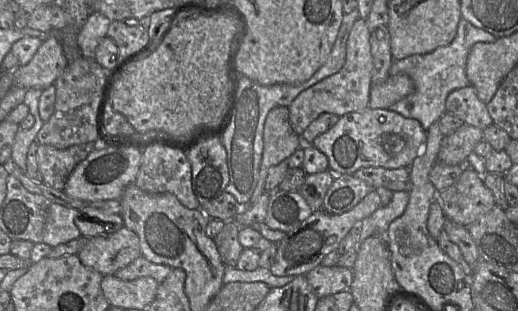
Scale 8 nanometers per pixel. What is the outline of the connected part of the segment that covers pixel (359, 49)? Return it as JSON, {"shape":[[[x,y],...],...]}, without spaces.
{"shape":[[[366,19],[355,21],[346,43],[346,57],[343,67],[335,74],[302,91],[288,107],[289,121],[293,131],[301,136],[308,125],[324,113],[339,117],[363,110],[369,105],[373,59],[370,49],[371,32]]]}

